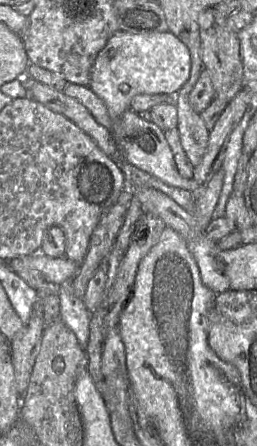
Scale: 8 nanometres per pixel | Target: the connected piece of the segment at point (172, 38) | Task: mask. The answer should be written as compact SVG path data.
M118 31L98 53L91 68L89 88L104 101L116 137L116 123L127 109L131 109L130 103L135 96L175 95L189 79L190 70L188 47L170 31L149 34Z

